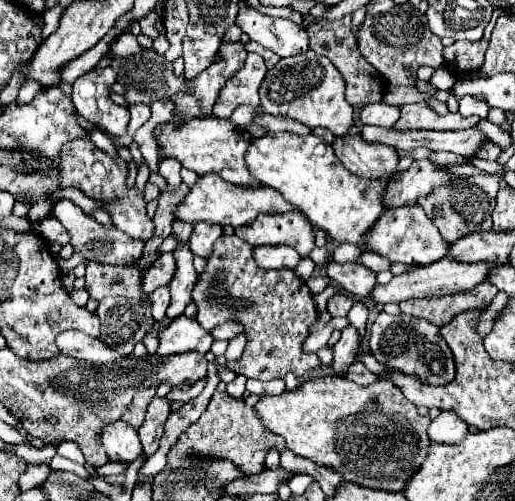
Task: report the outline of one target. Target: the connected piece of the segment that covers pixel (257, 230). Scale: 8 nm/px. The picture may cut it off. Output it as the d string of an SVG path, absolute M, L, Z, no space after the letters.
M301 211L259 215L251 225L235 229L235 235L249 245L289 245L301 257L309 257L315 247L315 233Z

